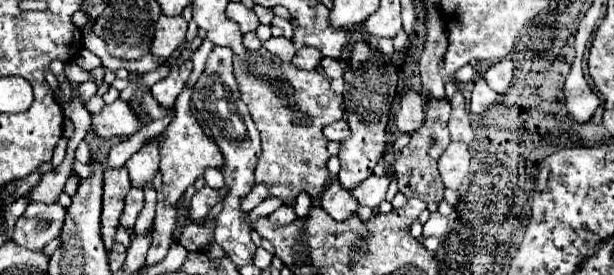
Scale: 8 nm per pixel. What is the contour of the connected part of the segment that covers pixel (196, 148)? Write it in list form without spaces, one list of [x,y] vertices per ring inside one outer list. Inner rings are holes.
[[[182,92],[176,98],[174,104],[174,120],[168,124],[168,128],[160,134],[162,140],[158,142],[160,146],[160,174],[162,174],[162,196],[164,196],[164,206],[176,206],[182,194],[186,192],[188,186],[194,184],[198,176],[204,174],[206,168],[216,166],[220,168],[224,164],[220,148],[204,134],[200,124],[196,122],[192,110],[190,110],[190,94]]]

